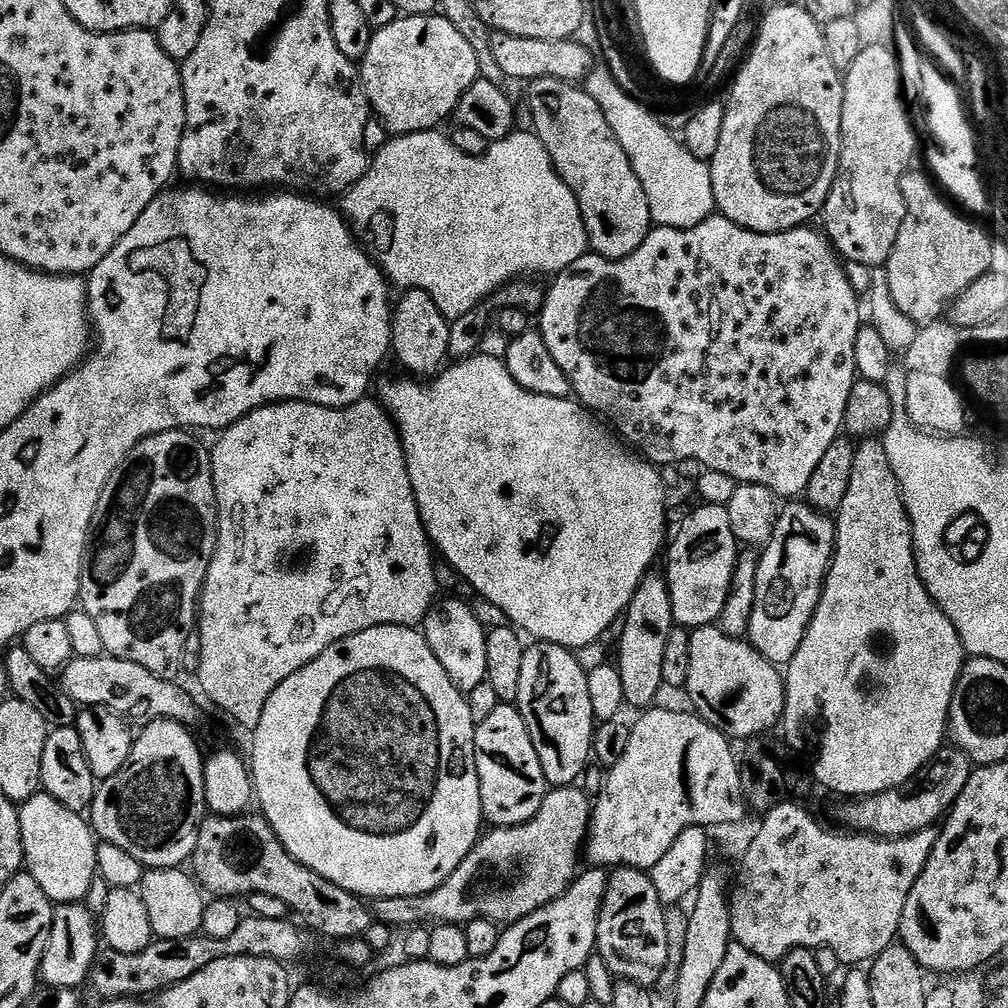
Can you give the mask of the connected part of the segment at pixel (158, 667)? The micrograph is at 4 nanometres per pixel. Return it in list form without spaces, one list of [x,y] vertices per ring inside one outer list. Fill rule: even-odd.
[[[173,430],[171,432],[157,432],[155,436],[147,436],[145,440],[141,440],[122,463],[118,466],[118,470],[114,470],[114,474],[106,482],[106,486],[102,490],[102,498],[96,507],[96,517],[92,519],[92,532],[94,535],[90,540],[90,555],[84,561],[84,569],[80,575],[80,599],[79,603],[82,605],[82,611],[90,614],[90,618],[94,618],[98,630],[102,634],[102,642],[104,643],[104,650],[107,655],[116,656],[120,660],[126,662],[138,662],[138,666],[146,666],[146,670],[150,670],[150,674],[158,674],[158,678],[166,678],[167,680],[176,680],[179,677],[180,663],[184,660],[184,651],[188,648],[188,639],[193,639],[194,633],[198,628],[198,605],[200,602],[200,593],[204,591],[204,579],[208,573],[210,562],[216,553],[216,537],[218,535],[218,513],[216,510],[216,491],[214,490],[214,478],[212,477],[212,453],[206,447],[203,448],[198,441],[192,436],[193,433],[188,430]]]

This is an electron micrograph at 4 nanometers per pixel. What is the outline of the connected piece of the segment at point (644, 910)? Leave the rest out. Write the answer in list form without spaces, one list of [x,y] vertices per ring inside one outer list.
[[[620,866],[609,875],[598,918],[596,952],[604,959],[613,977],[641,984],[649,990],[660,984],[662,974],[668,968],[666,906],[659,900],[647,871]]]

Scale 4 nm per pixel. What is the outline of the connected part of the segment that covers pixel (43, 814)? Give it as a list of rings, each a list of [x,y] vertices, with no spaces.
[[[47,794],[31,796],[19,805],[18,811],[27,875],[32,876],[57,905],[83,901],[97,877],[98,840],[91,823],[81,813],[71,812]]]

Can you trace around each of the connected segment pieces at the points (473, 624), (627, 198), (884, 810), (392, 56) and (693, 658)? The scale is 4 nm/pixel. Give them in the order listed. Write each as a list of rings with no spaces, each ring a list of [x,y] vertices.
[[[441,599],[424,619],[422,631],[430,650],[434,650],[434,658],[442,662],[446,674],[454,682],[454,686],[461,692],[474,690],[474,686],[485,683],[486,674],[486,624],[476,617],[476,612],[468,604],[460,600]]]
[[[534,80],[527,88],[534,135],[546,146],[552,164],[556,167],[556,173],[563,178],[566,186],[570,186],[570,190],[576,193],[591,251],[611,261],[634,254],[634,250],[642,246],[653,227],[652,215],[646,202],[646,194],[642,190],[642,182],[638,182],[638,174],[634,174],[626,158],[626,150],[618,146],[618,138],[614,138],[614,130],[610,130],[606,114],[602,114],[598,102],[594,102],[594,98],[590,98],[590,94],[585,92],[583,87],[565,84],[562,80]]]
[[[954,746],[942,748],[936,757],[929,760],[924,768],[903,786],[845,803],[848,805],[839,810],[838,818],[844,823],[841,825],[845,829],[857,834],[879,836],[881,840],[913,836],[918,830],[933,827],[945,817],[965,789],[972,770],[971,760],[963,751]]]
[[[442,14],[427,16],[400,16],[389,25],[377,29],[372,36],[367,54],[361,61],[361,87],[367,96],[371,109],[395,135],[411,135],[414,132],[429,131],[451,111],[457,109],[460,99],[475,80],[479,79],[481,67],[470,42],[459,34]]]
[[[718,626],[691,629],[690,678],[686,695],[693,704],[691,707],[695,715],[702,717],[723,736],[736,742],[748,742],[760,738],[763,732],[770,731],[775,724],[777,727],[784,715],[784,681],[781,669],[768,661],[747,639],[727,636]]]

